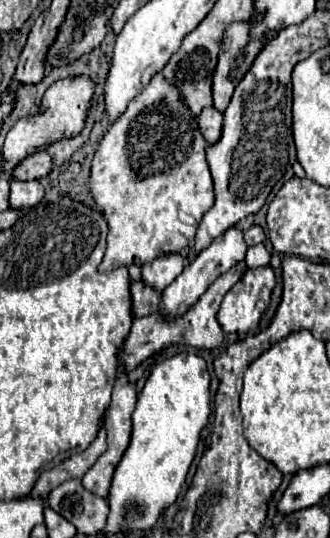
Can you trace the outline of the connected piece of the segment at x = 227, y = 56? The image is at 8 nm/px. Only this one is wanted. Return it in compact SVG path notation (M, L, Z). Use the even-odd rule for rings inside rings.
M256 16L256 18L248 20L248 22L234 22L234 24L228 24L224 28L224 36L222 36L220 52L218 52L218 64L216 64L216 70L214 70L214 76L212 76L212 100L214 100L214 108L218 108L220 112L226 110L226 106L228 106L228 102L232 98L234 88L246 76L246 72L250 70L250 64L256 60L258 52L266 46L266 42L270 42L270 40L274 40L274 36L278 36L276 30L270 30L264 36L260 36L258 40L254 40L250 36L250 28L258 20L260 20L260 16Z

